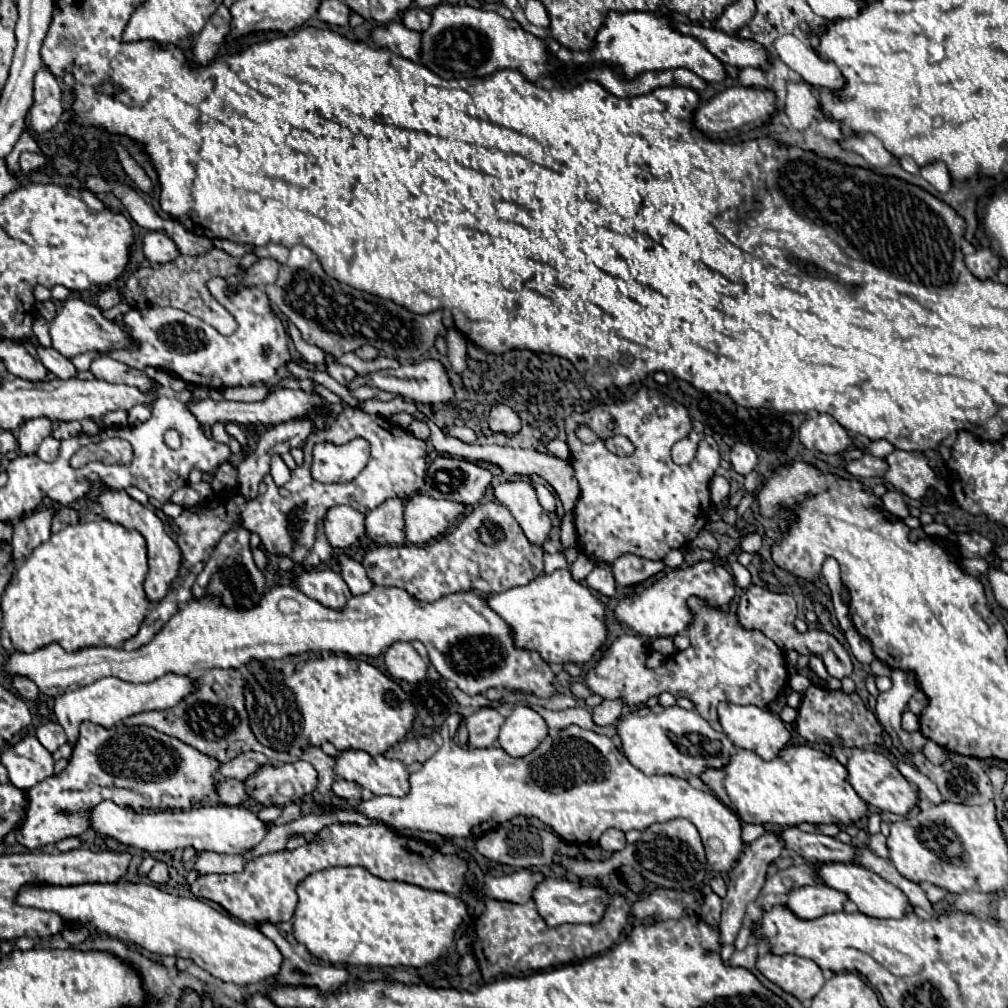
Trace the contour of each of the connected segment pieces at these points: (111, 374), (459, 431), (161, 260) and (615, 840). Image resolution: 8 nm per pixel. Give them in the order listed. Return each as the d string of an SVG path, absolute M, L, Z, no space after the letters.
M100 356L100 358L92 360L90 372L98 380L135 386L142 392L148 392L153 384L153 380L148 378L144 372L140 372L136 368L130 368L130 366L118 362L118 360L110 358L110 356Z
M450 426L448 430L450 430L452 436L456 436L458 440L462 440L466 444L470 444L470 442L476 440L476 432L472 428L468 428L468 426Z
M148 232L144 236L144 254L150 262L158 262L158 264L166 264L176 260L176 256L180 256L178 246L174 244L172 238L168 238L164 232Z
M610 828L606 830L600 840L598 840L598 846L606 852L616 852L616 850L622 850L626 846L626 838L624 838L624 832L622 830L616 830L616 828Z

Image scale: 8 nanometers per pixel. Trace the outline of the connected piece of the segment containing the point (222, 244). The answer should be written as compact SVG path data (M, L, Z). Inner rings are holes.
M218 238L214 240L214 246L220 248L220 250L224 250L224 252L228 252L228 254L232 254L232 256L238 256L238 258L242 258L248 252L254 252L254 246L250 246L250 244L238 244L238 242L218 240Z

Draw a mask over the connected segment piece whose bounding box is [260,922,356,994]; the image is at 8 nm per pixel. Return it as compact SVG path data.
M266 922L264 926L260 926L260 932L264 936L268 936L284 956L282 970L280 970L280 976L276 978L276 984L290 984L290 986L306 984L306 986L316 986L326 994L328 990L336 992L348 980L356 980L356 976L352 976L344 968L320 966L320 964L304 962L300 956L294 954L292 946L286 942L286 938L278 932L276 926Z

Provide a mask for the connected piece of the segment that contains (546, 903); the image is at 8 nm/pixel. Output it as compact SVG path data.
M546 878L542 884L534 888L532 898L536 900L540 916L546 920L548 926L560 926L560 924L594 924L602 918L606 904L608 904L608 890L604 888L592 888L582 886L578 880L570 878Z

